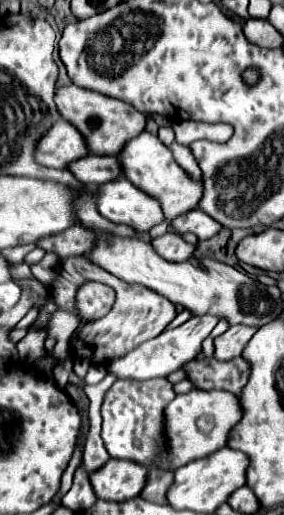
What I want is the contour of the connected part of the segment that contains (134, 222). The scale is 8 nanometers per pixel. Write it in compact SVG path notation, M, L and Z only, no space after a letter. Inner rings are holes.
M124 175L116 177L114 181L108 181L96 189L96 209L102 217L114 221L114 223L126 223L132 225L136 231L148 231L152 225L164 221L162 209L158 201L136 189Z

